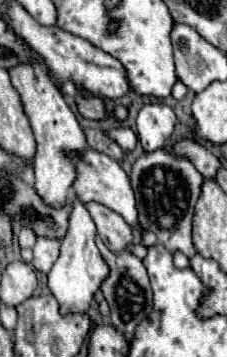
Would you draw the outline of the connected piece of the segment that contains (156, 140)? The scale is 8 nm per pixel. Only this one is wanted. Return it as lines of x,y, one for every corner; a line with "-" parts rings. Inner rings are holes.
149,103
137,115
137,137
145,151
163,149
175,127
175,113
165,103

